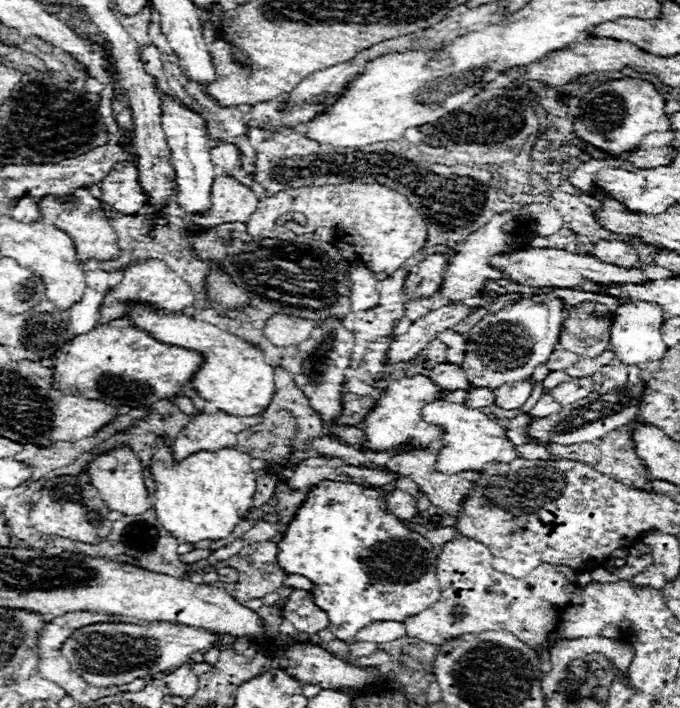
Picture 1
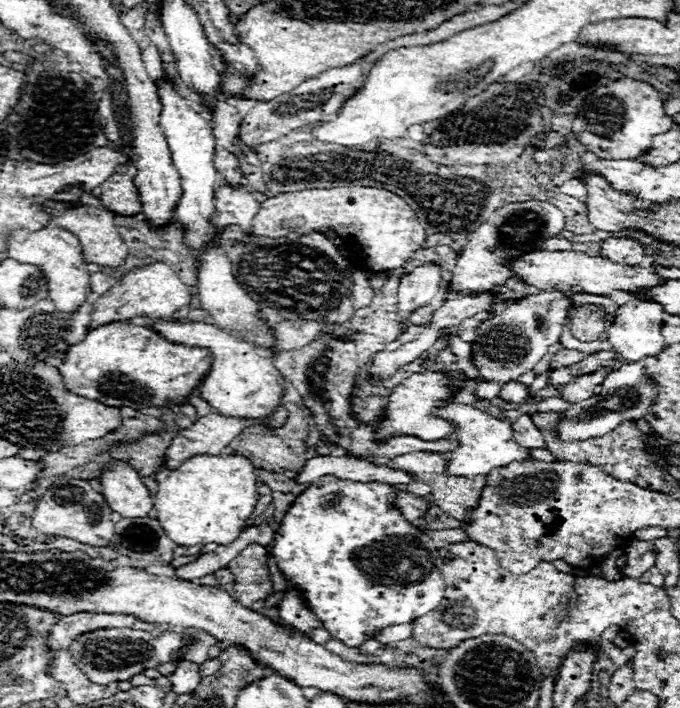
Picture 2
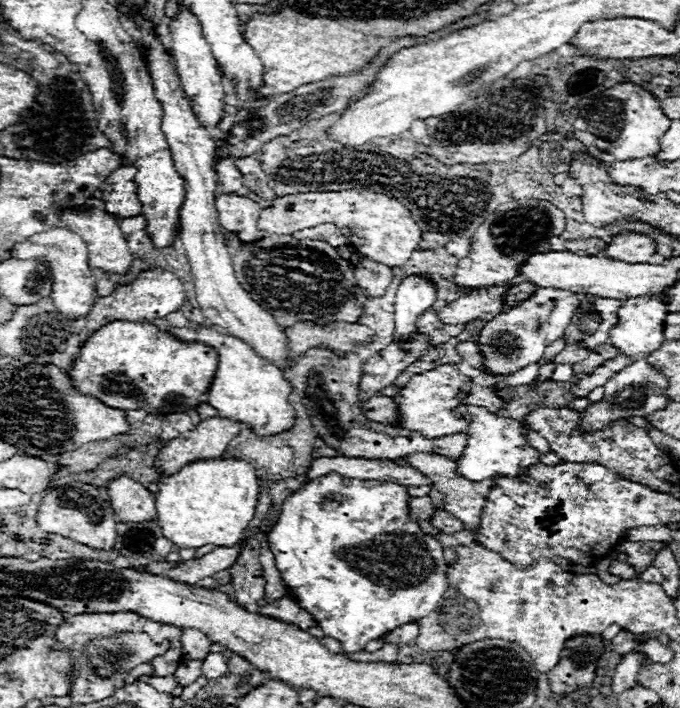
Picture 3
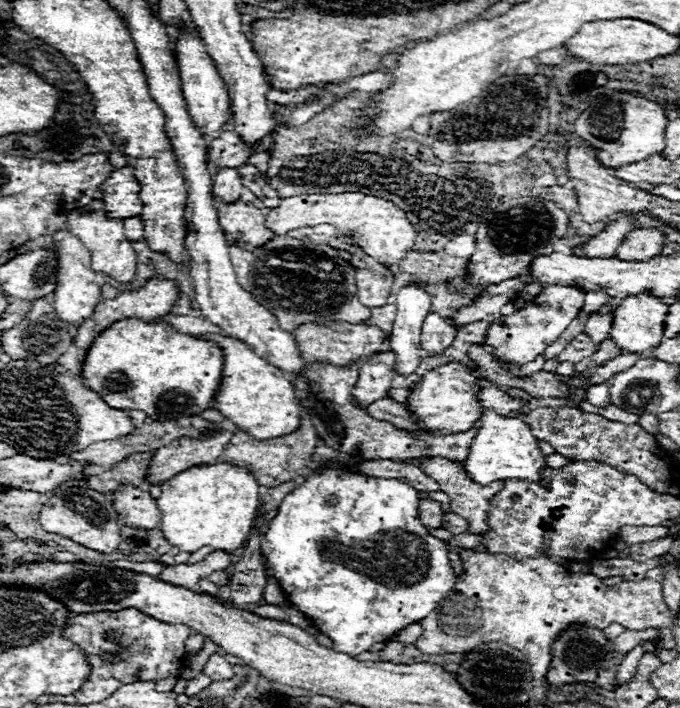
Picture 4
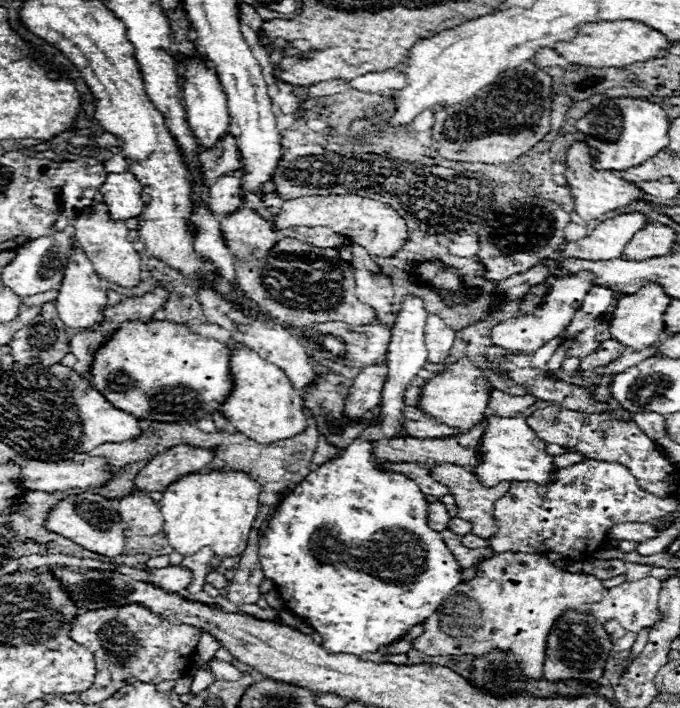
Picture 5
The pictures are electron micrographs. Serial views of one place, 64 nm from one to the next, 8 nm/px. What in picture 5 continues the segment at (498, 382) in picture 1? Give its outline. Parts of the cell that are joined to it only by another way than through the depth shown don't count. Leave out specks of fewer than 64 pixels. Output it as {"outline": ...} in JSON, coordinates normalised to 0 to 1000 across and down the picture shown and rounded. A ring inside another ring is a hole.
{"outline":[[[853,384],[853,387],[835,390],[835,393],[812,393],[812,395],[806,395],[806,404],[809,404],[806,415],[800,418],[800,427],[791,441],[768,444],[762,449],[747,449],[741,455],[732,455],[724,463],[721,477],[724,477],[726,489],[735,489],[744,500],[785,500],[803,483],[824,475],[826,466],[835,460],[835,455],[844,449],[847,438],[856,432],[859,418],[871,407],[871,387]]]}

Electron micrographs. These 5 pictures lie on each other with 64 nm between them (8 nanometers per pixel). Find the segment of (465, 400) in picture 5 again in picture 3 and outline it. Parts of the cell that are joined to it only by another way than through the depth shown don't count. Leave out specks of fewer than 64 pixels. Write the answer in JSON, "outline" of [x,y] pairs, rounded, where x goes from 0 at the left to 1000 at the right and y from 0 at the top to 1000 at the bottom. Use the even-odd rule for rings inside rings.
{"outline":[[[644,517],[624,528],[609,528],[597,545],[588,548],[588,554],[579,559],[579,568],[585,573],[585,596],[579,602],[618,610],[624,619],[650,619],[659,613],[685,610],[688,593],[671,590],[665,585],[665,576],[679,571],[679,562],[691,554],[691,534],[676,528],[668,517]]]}

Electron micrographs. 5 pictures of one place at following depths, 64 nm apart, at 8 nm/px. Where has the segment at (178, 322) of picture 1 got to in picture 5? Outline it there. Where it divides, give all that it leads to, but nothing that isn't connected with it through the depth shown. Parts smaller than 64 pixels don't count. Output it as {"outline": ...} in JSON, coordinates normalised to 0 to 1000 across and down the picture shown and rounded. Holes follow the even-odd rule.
{"outline":[[[341,486],[338,489],[338,531],[344,537],[341,554],[332,559],[324,582],[341,596],[341,602],[359,616],[397,627],[403,621],[418,621],[447,610],[450,588],[444,562],[435,548],[409,517],[385,508],[376,497],[362,489]]]}

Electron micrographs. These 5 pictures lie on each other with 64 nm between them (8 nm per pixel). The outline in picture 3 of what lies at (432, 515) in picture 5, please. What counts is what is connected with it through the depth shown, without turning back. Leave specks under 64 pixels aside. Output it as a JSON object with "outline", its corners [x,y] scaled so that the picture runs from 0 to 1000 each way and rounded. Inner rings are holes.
{"outline":[[[624,701],[624,703],[603,703],[600,706],[600,720],[603,720],[606,734],[629,734],[635,729],[635,723],[638,723],[638,715],[635,715],[629,701]]]}

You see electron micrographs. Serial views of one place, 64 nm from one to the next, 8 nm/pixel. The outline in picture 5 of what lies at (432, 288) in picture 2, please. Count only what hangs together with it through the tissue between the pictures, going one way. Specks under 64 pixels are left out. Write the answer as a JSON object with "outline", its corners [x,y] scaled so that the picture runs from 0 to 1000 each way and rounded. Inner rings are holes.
{"outline":[[[594,418],[591,427],[588,427],[588,438],[585,438],[585,446],[582,446],[582,455],[576,460],[576,477],[574,477],[574,486],[571,486],[571,540],[565,545],[565,556],[562,556],[562,602],[544,602],[529,619],[524,619],[506,638],[503,644],[491,647],[491,650],[482,650],[476,653],[468,664],[462,664],[459,669],[450,672],[447,681],[441,681],[435,686],[435,692],[429,692],[415,709],[412,715],[406,718],[403,729],[397,732],[394,737],[394,749],[397,751],[388,751],[385,763],[382,763],[382,777],[379,777],[379,785],[382,785],[382,797],[385,797],[385,805],[388,805],[388,814],[397,816],[406,828],[406,833],[412,836],[415,847],[418,847],[418,856],[424,862],[429,862],[435,870],[441,870],[453,884],[459,884],[471,898],[474,898],[474,912],[482,915],[485,921],[506,921],[506,924],[521,924],[521,927],[532,927],[538,921],[553,921],[559,912],[571,912],[582,904],[588,904],[609,881],[618,881],[624,879],[635,864],[644,862],[647,850],[653,847],[653,842],[671,828],[679,822],[679,811],[676,811],[676,799],[668,788],[668,782],[662,780],[662,774],[653,768],[647,751],[629,746],[626,740],[626,718],[629,718],[629,706],[626,706],[626,698],[621,698],[621,692],[615,689],[615,684],[591,669],[579,669],[579,667],[565,667],[559,661],[559,650],[547,647],[547,621],[556,621],[556,619],[574,619],[574,616],[588,616],[594,613],[588,596],[591,596],[591,582],[588,576],[597,573],[591,568],[591,551],[597,542],[603,542],[603,537],[624,520],[624,514],[629,511],[629,497],[626,497],[626,489],[624,489],[624,458],[626,458],[626,435],[624,435],[624,424],[615,421],[615,418]]]}

